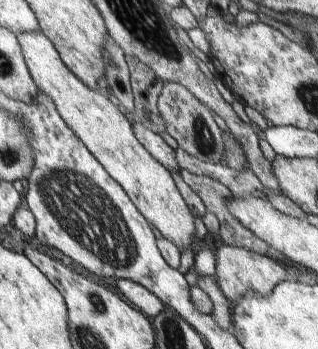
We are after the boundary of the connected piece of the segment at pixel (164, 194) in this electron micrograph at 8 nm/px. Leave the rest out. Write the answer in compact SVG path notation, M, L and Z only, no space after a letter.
M42 30L25 31L17 38L37 88L54 102L57 112L68 127L84 142L112 178L127 190L135 206L164 238L175 244L180 251L190 246L196 232L194 214L185 204L171 170L160 163L135 136L130 120L126 114L122 114L117 102L111 96L101 94L100 90L92 89L76 76Z

